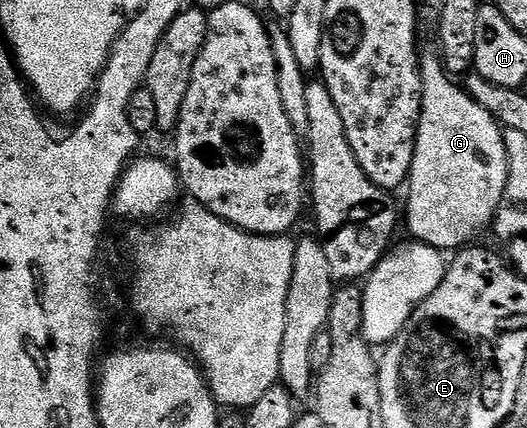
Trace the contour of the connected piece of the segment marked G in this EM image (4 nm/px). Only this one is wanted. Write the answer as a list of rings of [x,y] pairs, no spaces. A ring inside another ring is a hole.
[[[429,43],[429,46],[422,48],[419,53],[421,63],[421,118],[419,119],[419,127],[417,128],[417,146],[415,147],[415,155],[413,156],[413,166],[409,172],[407,182],[407,190],[409,189],[409,202],[403,205],[403,225],[409,228],[408,236],[414,241],[421,241],[425,245],[430,245],[442,251],[460,251],[466,247],[472,246],[473,241],[481,232],[488,230],[492,226],[493,218],[497,216],[498,209],[502,208],[503,202],[506,200],[505,188],[507,187],[507,175],[509,174],[509,160],[507,159],[507,147],[505,146],[505,135],[495,118],[487,115],[487,111],[483,111],[483,107],[479,107],[479,103],[475,103],[475,99],[471,99],[471,95],[465,93],[464,88],[454,78],[449,76],[445,70],[445,64],[441,61],[440,52],[436,44]]]

